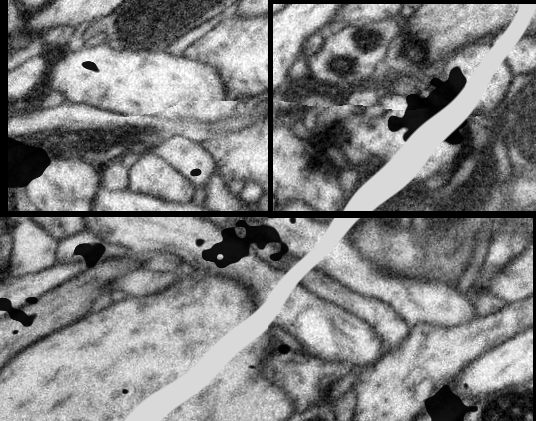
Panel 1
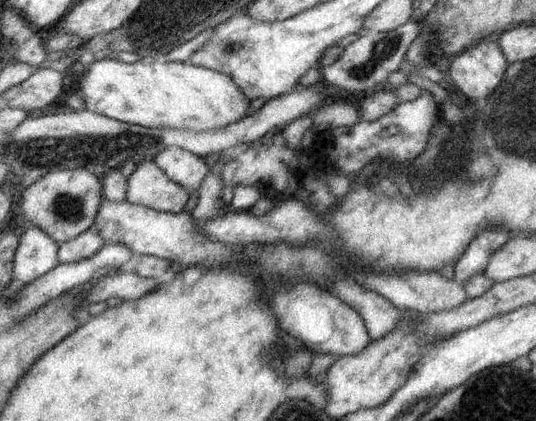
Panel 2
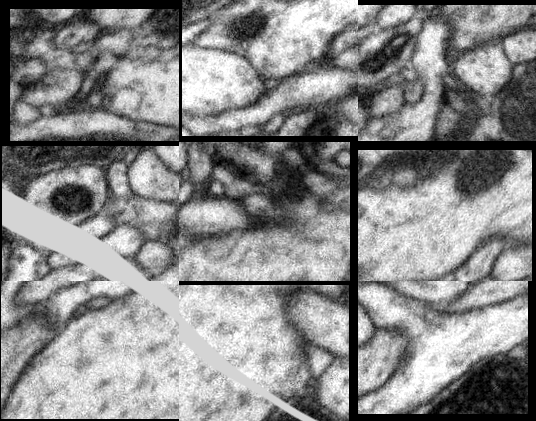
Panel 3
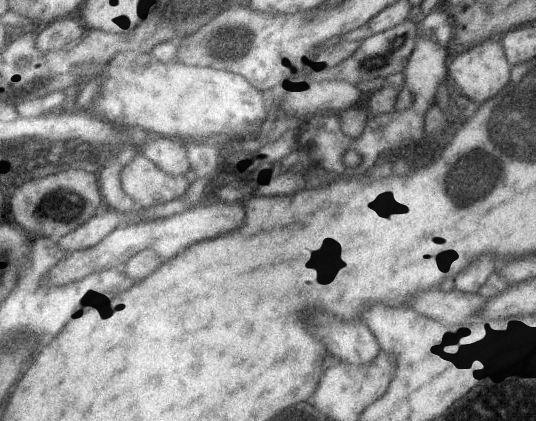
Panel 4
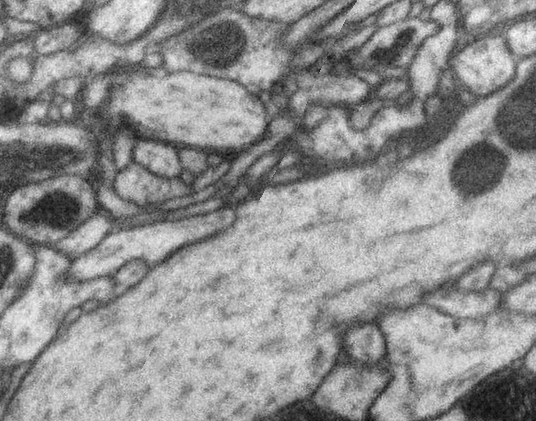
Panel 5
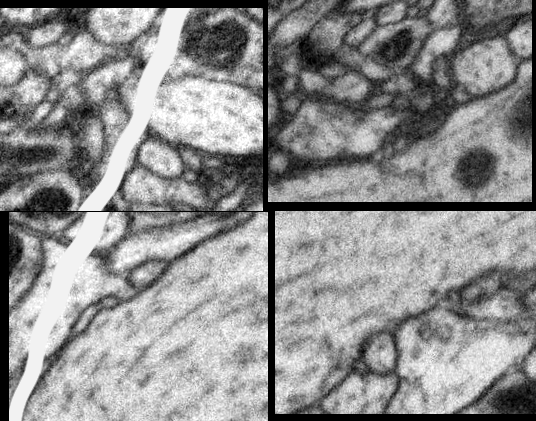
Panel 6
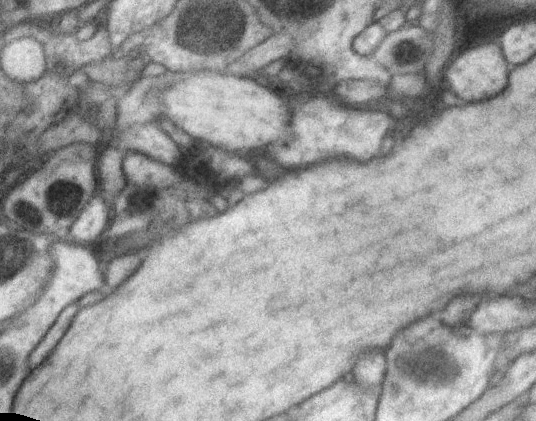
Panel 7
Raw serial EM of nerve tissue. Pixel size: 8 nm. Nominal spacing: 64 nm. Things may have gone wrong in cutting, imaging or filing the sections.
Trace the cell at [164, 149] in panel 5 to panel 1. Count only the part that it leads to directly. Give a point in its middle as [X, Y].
[188, 157]

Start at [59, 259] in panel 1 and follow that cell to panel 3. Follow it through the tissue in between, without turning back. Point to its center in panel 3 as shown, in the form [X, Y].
[101, 225]

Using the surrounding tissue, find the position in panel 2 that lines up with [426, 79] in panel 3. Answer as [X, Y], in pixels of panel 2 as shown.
[419, 82]

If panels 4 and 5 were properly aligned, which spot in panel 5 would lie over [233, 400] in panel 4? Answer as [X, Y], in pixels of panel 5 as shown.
[238, 393]

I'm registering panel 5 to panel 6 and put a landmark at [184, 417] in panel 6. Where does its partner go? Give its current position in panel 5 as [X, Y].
[175, 407]

